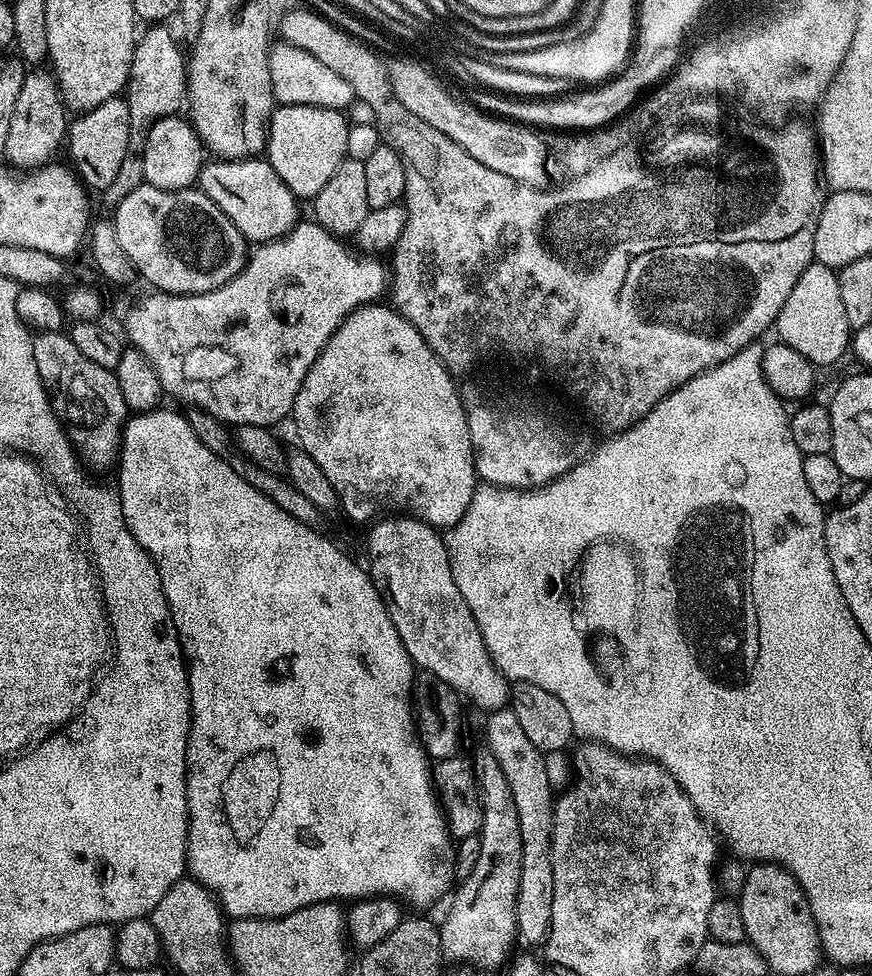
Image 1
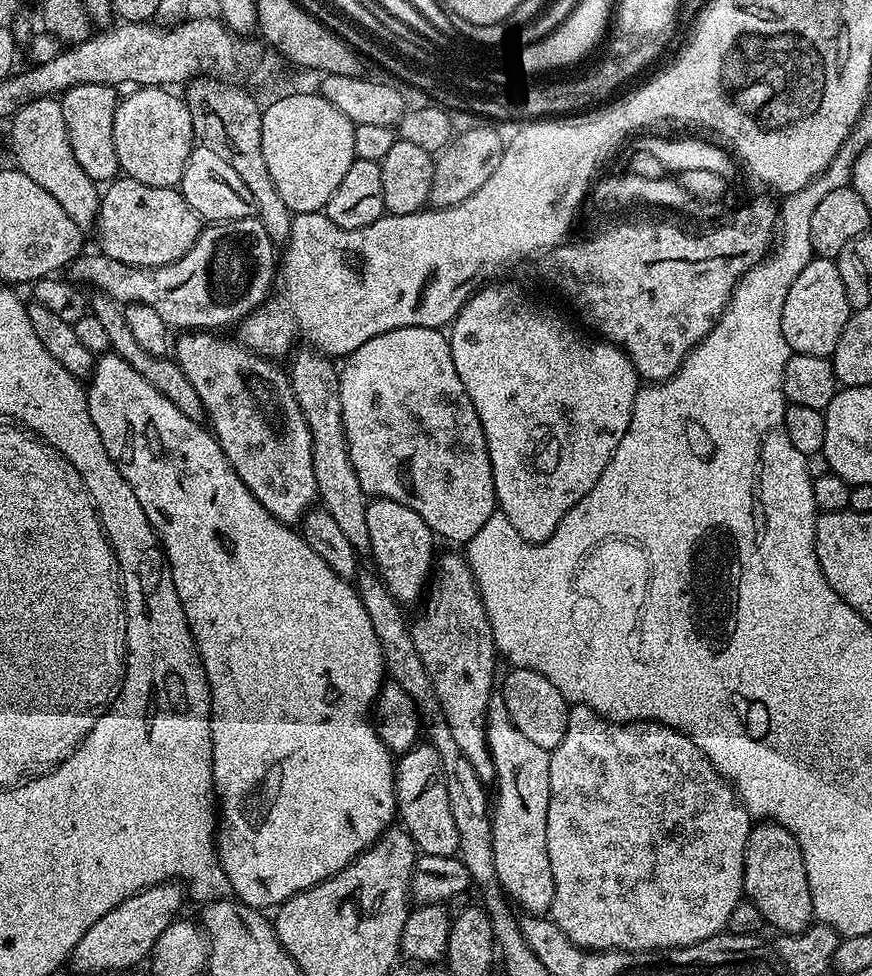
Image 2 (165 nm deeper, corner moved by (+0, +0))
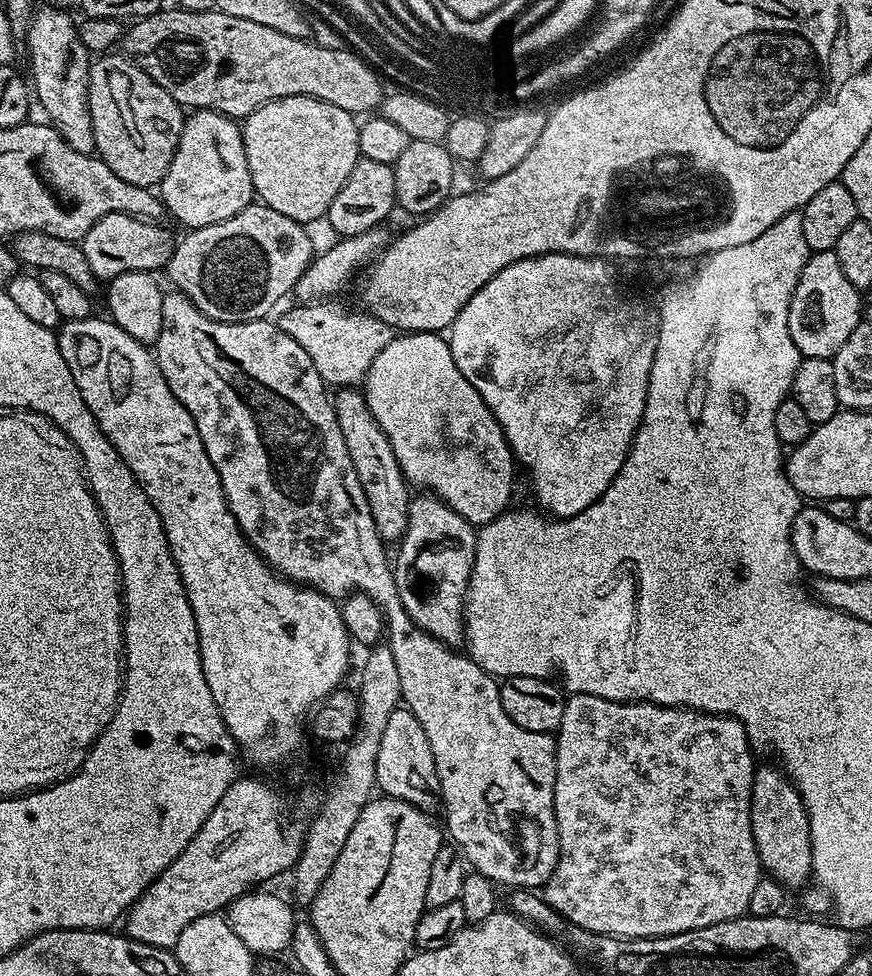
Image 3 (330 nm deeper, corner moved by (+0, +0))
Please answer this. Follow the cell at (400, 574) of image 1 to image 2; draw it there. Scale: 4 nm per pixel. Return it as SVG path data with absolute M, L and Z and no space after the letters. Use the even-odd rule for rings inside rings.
M373 499L366 510L366 527L370 530L371 559L376 559L374 565L388 592L401 605L409 606L425 595L434 571L436 548L432 545L434 533L410 506L393 500Z

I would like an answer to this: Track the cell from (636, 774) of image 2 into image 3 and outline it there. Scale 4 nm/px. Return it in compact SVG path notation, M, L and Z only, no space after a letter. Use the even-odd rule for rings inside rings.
M577 692L565 699L562 722L555 738L554 810L560 835L560 857L554 874L542 889L544 901L553 910L560 913L569 924L576 924L588 932L625 940L673 936L695 928L714 926L747 913L754 886L758 886L762 878L762 865L750 826L752 776L756 773L757 765L752 764L754 749L748 742L742 722L733 716L717 716L692 706L654 704L646 700L607 700Z

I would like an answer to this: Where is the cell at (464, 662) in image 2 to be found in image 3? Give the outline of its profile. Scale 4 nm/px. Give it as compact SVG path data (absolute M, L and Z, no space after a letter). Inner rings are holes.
M416 494L408 501L408 528L398 541L400 553L394 556L398 598L406 606L406 614L420 629L443 644L464 644L464 595L468 593L470 574L476 557L477 529L435 494Z

